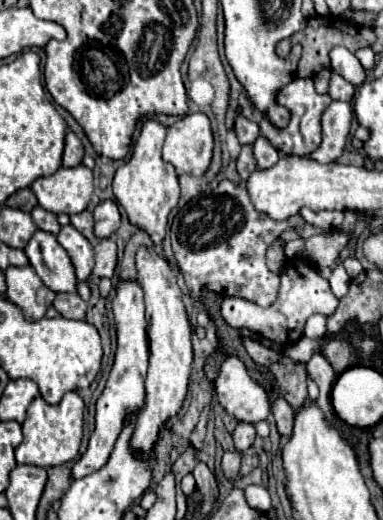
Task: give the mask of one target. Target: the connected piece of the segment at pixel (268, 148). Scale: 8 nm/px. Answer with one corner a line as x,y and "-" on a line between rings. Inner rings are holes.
259,136
253,144
253,154
255,154
255,160
257,160
257,168
259,170
265,170
265,168
271,168
277,160
279,160
279,152
263,138

